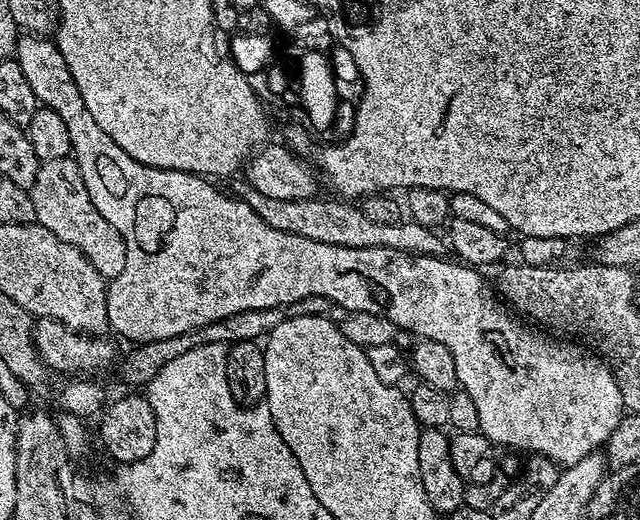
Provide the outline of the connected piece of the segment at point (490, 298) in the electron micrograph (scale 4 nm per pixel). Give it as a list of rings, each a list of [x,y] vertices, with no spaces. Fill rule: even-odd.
[[[38,36],[35,42],[19,41],[16,51],[16,59],[20,66],[20,72],[28,80],[32,91],[35,92],[37,101],[43,106],[52,108],[59,114],[60,120],[68,127],[68,140],[72,157],[80,168],[80,176],[84,176],[84,188],[88,188],[88,196],[92,196],[92,204],[96,204],[96,212],[120,232],[120,236],[126,245],[126,259],[124,260],[124,272],[120,272],[109,283],[106,291],[106,302],[109,305],[109,329],[115,330],[122,338],[127,338],[130,344],[141,344],[150,341],[167,340],[169,337],[177,336],[181,333],[188,333],[190,330],[200,329],[201,326],[212,324],[214,321],[222,321],[225,317],[232,316],[233,313],[247,312],[248,309],[276,309],[278,307],[290,308],[299,304],[306,297],[322,296],[326,297],[335,307],[343,306],[344,311],[354,313],[374,313],[385,315],[386,318],[396,326],[399,331],[407,330],[410,334],[415,334],[415,339],[436,340],[436,344],[444,344],[448,352],[452,352],[452,360],[456,360],[456,376],[461,389],[476,400],[476,412],[480,412],[480,424],[478,430],[484,437],[490,439],[495,447],[511,446],[514,450],[530,450],[531,455],[551,458],[557,462],[559,467],[565,468],[576,464],[582,457],[588,457],[595,453],[599,448],[605,447],[606,441],[612,436],[612,432],[621,424],[624,415],[620,388],[616,384],[614,374],[609,366],[598,357],[597,354],[581,345],[573,346],[573,341],[563,340],[558,336],[545,338],[542,334],[533,334],[525,321],[514,323],[514,318],[509,309],[500,301],[495,287],[490,286],[481,278],[479,271],[473,266],[465,265],[457,260],[445,262],[445,257],[433,254],[409,254],[400,252],[385,246],[384,248],[340,248],[336,244],[324,244],[320,240],[304,240],[304,236],[292,236],[288,232],[280,232],[280,228],[272,228],[272,224],[264,224],[264,220],[254,209],[237,196],[225,194],[222,190],[217,190],[213,181],[205,177],[189,174],[183,170],[161,170],[155,166],[145,166],[142,162],[137,162],[96,120],[92,120],[92,112],[88,112],[88,107],[84,104],[84,96],[76,88],[76,80],[72,80],[72,72],[68,72],[68,64],[64,64],[64,56],[60,56],[57,45],[53,41],[49,42],[49,37]]]

